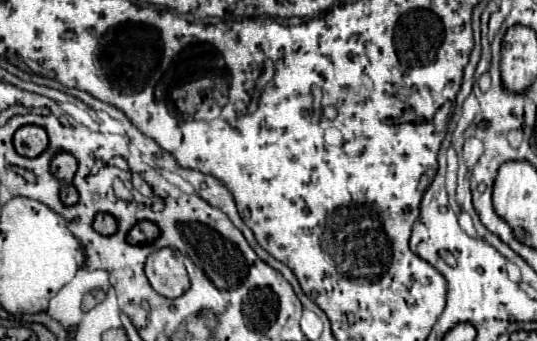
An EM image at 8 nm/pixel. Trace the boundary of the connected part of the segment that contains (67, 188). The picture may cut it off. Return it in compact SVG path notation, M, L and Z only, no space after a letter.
M71 183L61 187L61 201L63 201L65 205L75 205L75 203L79 201L79 193L77 193L77 189L75 189Z

